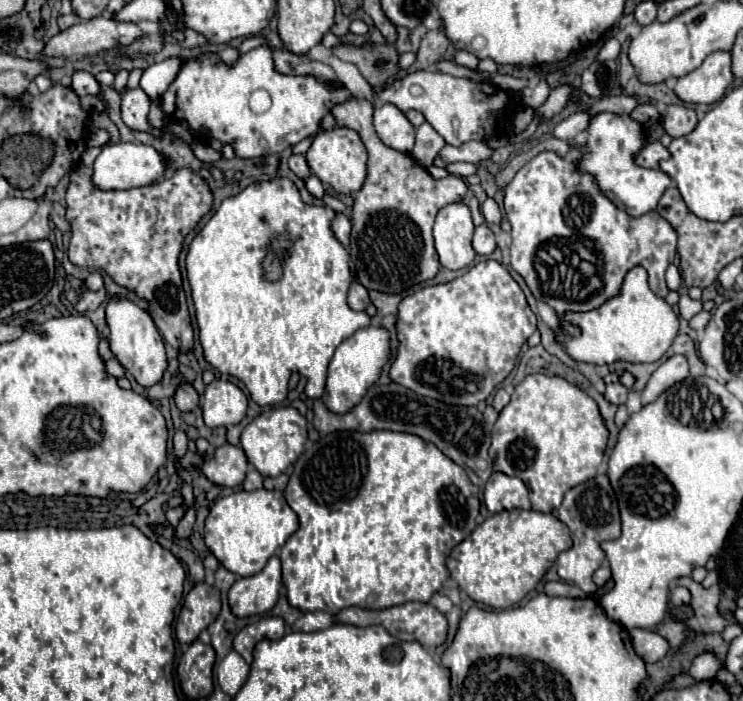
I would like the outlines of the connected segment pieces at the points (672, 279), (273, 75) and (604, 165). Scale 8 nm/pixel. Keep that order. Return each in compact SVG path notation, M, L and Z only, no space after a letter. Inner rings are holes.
M670 265L670 267L668 267L668 271L666 271L666 283L668 283L668 287L670 287L672 291L676 291L676 289L680 287L682 277L680 277L680 271L678 271L676 265Z
M256 47L234 65L226 65L218 53L200 53L182 61L180 71L162 95L164 115L174 121L186 121L188 127L204 141L218 139L234 147L242 159L262 159L284 151L288 145L312 137L320 131L322 119L332 107L350 101L352 93L346 87L326 85L312 75L278 73L268 47ZM256 89L264 89L272 97L272 107L266 113L252 113L248 99Z
M598 113L588 127L588 133L590 137L586 143L586 153L580 157L580 171L594 175L604 195L628 215L640 217L654 211L672 179L660 169L642 169L632 163L632 155L646 145L646 129L630 119L630 115Z

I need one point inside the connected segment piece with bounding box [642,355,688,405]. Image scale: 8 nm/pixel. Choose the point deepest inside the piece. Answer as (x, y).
(675, 369)

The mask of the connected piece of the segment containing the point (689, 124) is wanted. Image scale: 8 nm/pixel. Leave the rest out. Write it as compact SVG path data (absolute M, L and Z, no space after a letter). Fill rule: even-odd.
M668 105L666 113L662 115L662 127L670 137L688 135L688 131L696 127L696 123L698 123L698 117L694 109L688 109L682 105Z

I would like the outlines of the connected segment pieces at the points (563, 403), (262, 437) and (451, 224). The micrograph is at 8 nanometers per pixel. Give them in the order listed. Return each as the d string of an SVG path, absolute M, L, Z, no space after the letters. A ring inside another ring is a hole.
M528 375L522 383L516 385L510 403L500 411L498 421L492 427L492 445L490 455L494 469L510 477L520 477L530 489L530 501L534 511L550 513L560 507L564 493L588 479L598 471L598 465L604 457L604 447L608 441L608 429L600 417L598 405L576 385L564 381L562 377L550 375Z
M272 407L260 413L252 423L248 423L240 435L240 445L246 459L264 477L278 477L288 465L292 465L304 449L308 437L308 423L294 407Z
M452 203L438 211L434 223L434 243L440 263L446 269L468 267L476 253L472 249L474 223L470 209L464 203Z

